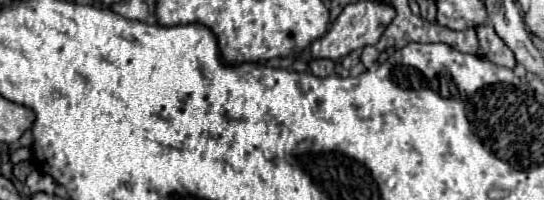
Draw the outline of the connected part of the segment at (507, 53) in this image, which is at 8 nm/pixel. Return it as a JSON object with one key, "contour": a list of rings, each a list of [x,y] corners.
{"contour":[[[480,24],[476,26],[476,34],[480,40],[480,56],[496,62],[498,66],[506,66],[506,68],[514,68],[516,60],[512,50],[504,44],[504,40],[496,34],[492,24]]]}

